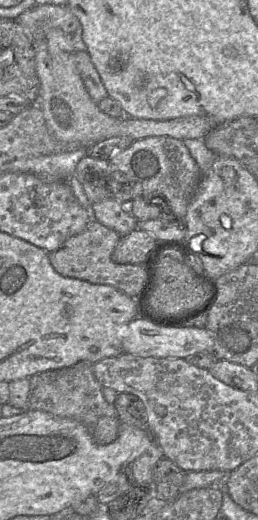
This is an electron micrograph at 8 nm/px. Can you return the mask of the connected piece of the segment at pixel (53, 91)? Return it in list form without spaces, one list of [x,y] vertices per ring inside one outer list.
[[[51,28],[47,32],[37,33],[34,40],[36,73],[40,81],[38,105],[42,109],[49,133],[61,142],[70,145],[91,146],[97,142],[114,136],[128,136],[133,140],[151,136],[170,136],[180,140],[205,139],[214,129],[214,123],[205,116],[192,115],[169,120],[137,119],[128,116],[112,117],[105,114],[90,97],[75,64],[76,48],[72,39],[59,28]]]

